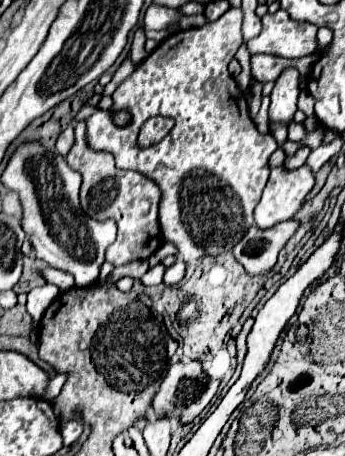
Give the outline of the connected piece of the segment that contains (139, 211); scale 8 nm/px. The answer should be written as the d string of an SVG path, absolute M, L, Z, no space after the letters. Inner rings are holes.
M86 121L76 123L74 133L76 141L66 161L74 171L82 175L80 203L92 219L102 221L112 217L118 223L118 239L107 248L106 261L120 267L124 263L128 265L132 261L148 259L162 245L162 229L158 219L158 205L162 201L160 187L142 173L128 173L126 169L118 169L112 153L94 151L86 139Z

